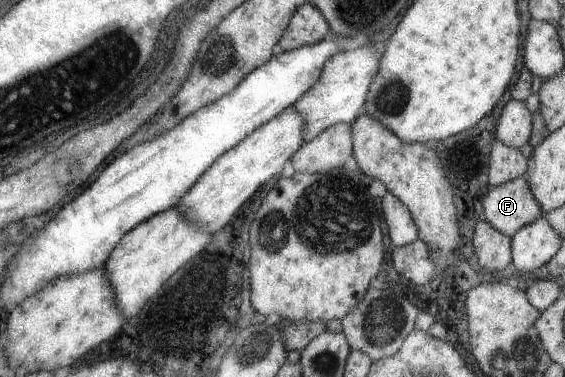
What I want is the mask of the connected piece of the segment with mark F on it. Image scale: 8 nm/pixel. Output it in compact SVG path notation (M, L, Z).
M525 176L490 188L481 204L484 220L510 238L521 227L543 216L543 210L532 195Z

